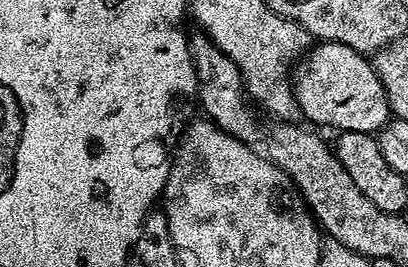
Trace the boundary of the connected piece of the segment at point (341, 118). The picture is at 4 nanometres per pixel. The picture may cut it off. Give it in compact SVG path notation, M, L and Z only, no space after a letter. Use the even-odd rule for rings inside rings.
M322 41L317 46L301 60L302 68L299 69L298 76L296 71L292 79L297 110L303 111L311 119L311 124L335 127L335 132L338 133L381 131L392 116L390 102L384 93L384 85L380 85L380 77L374 72L373 62L363 52L348 49L348 45Z

